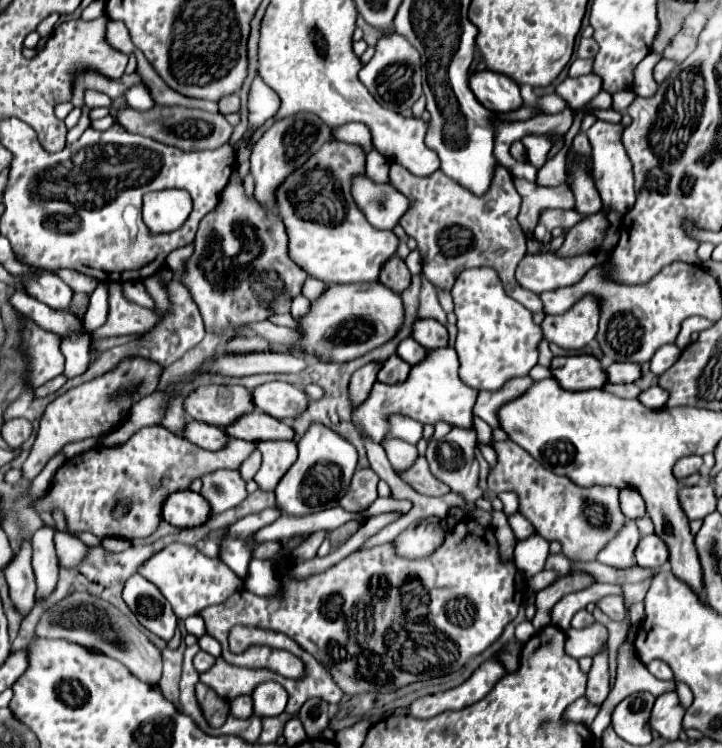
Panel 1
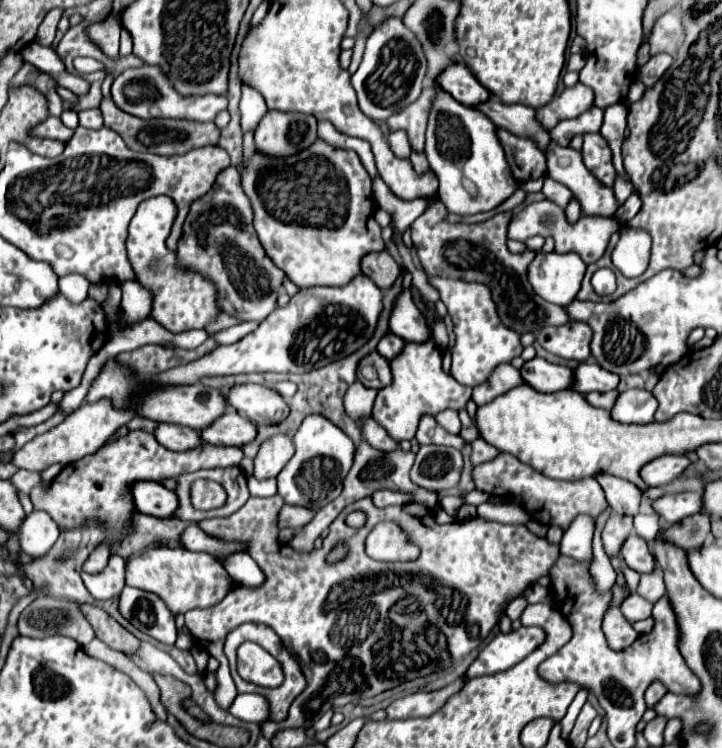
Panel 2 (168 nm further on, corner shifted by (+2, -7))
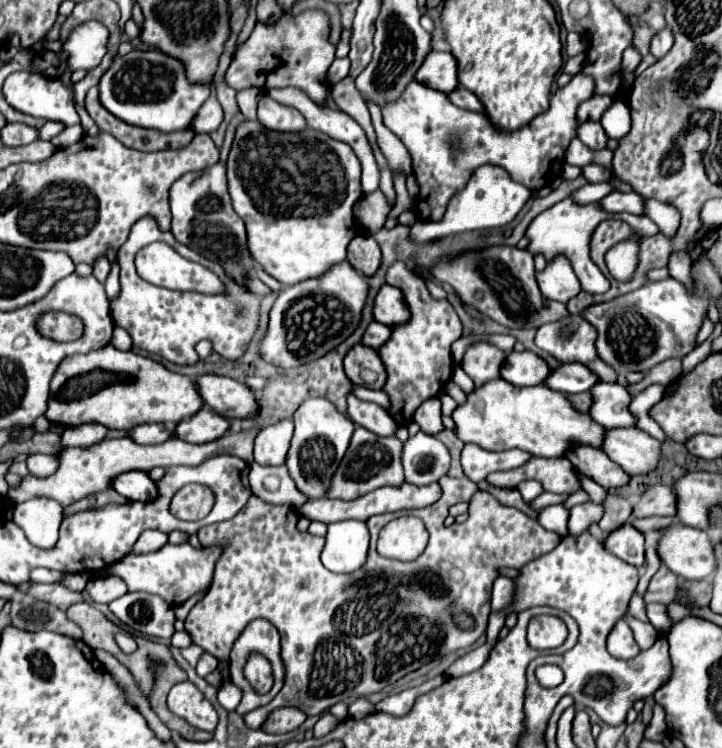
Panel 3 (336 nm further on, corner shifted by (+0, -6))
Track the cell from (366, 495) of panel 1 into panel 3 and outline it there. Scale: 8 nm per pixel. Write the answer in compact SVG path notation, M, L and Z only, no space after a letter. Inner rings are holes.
M476 491L470 499L468 519L462 525L444 525L446 511L440 511L440 499L424 509L406 511L408 515L420 517L430 533L428 549L414 561L402 563L396 559L380 557L376 551L378 533L388 521L396 519L396 513L370 517L368 529L372 535L372 545L364 569L338 575L328 571L320 563L320 553L324 539L310 535L308 531L298 531L298 513L288 505L272 505L252 495L246 509L232 517L230 521L214 523L198 531L198 539L204 547L226 545L222 559L216 563L216 573L210 591L200 603L192 607L184 619L184 629L192 637L192 643L214 655L216 659L228 659L234 641L240 637L244 627L258 617L264 617L276 625L282 635L282 663L284 663L284 685L278 695L264 707L258 707L244 715L250 729L260 729L268 713L278 707L296 705L306 715L320 715L338 701L350 701L354 697L366 697L382 691L384 687L396 683L410 671L416 671L424 663L456 649L470 647L480 635L484 635L490 615L490 591L498 577L498 567L520 569L528 561L552 551L560 543L560 535L546 531L538 521L530 519L514 507L498 503L490 493ZM376 609L392 609L384 621L376 623Z

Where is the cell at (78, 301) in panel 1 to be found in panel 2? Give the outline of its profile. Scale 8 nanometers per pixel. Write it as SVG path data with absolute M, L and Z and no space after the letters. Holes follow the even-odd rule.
M68 274L60 278L60 292L70 300L70 302L80 302L88 296L88 280L80 274Z

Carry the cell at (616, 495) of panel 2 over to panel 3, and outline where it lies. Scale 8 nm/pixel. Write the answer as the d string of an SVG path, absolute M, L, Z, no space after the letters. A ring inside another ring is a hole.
M578 445L566 455L566 459L570 459L580 473L588 475L604 489L618 489L628 483L628 475L618 465L614 465L614 461L610 461L610 457L606 457L606 453L600 449Z

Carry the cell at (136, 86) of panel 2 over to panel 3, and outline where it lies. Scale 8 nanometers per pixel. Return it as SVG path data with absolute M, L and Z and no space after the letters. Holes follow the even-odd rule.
M130 51L120 57L114 55L110 67L104 71L98 83L100 103L120 121L128 125L156 129L162 133L172 133L186 129L202 103L208 99L208 85L192 85L182 69L182 61L162 53L162 51Z

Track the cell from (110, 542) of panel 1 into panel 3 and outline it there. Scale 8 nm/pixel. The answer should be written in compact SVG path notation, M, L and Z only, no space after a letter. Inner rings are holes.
M94 577L88 581L88 589L86 589L92 597L92 601L96 603L110 603L118 597L122 597L128 589L126 585L122 585L122 581L118 577Z

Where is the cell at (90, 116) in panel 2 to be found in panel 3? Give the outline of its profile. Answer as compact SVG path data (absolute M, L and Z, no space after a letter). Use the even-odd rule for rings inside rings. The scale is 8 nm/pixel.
M14 71L6 77L4 85L2 85L2 93L4 99L8 101L8 105L12 105L12 109L32 115L32 117L40 117L46 121L60 121L66 127L68 125L78 125L80 123L80 115L74 107L74 93L68 87L60 87L64 85L60 79L48 79L40 73L30 73L30 71Z

